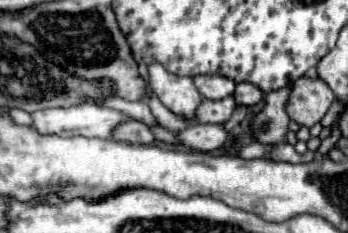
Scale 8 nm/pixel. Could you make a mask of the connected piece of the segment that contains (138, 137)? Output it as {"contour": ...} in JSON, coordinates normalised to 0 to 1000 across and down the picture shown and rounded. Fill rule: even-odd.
{"contour":[[[356,519],[345,528],[322,588],[316,597],[333,597],[333,605],[362,605],[362,614],[408,614],[408,622],[431,622],[443,614],[443,579],[431,562],[425,536],[402,528],[402,519]]]}

